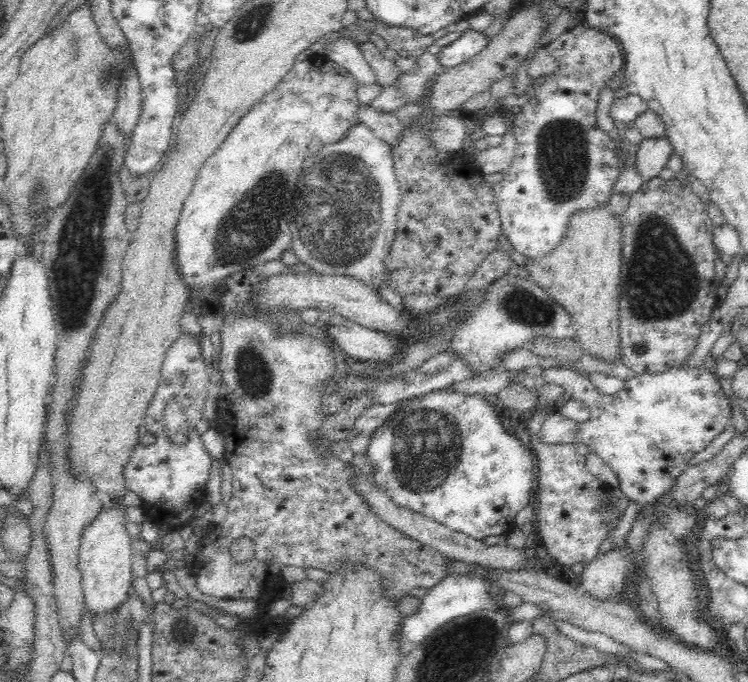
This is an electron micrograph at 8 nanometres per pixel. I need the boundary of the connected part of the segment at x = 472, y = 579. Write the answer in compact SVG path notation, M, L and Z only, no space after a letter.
M469 574L445 576L421 597L418 610L414 614L403 617L395 640L401 642L402 649L411 649L412 646L415 647L420 642L424 642L425 638L428 638L434 630L439 626L446 625L453 618L470 614L481 608L501 610L503 605L500 602L500 595L497 595L495 600L490 600L487 593L490 588L496 588L495 584L490 584L479 576L469 576Z

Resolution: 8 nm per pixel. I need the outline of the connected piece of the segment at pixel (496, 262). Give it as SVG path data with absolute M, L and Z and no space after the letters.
M498 247L486 255L478 270L474 272L474 276L468 281L466 291L488 287L515 266L514 258L508 253L508 250Z

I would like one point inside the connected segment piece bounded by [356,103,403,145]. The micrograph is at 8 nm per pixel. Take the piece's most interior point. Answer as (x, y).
(385, 124)

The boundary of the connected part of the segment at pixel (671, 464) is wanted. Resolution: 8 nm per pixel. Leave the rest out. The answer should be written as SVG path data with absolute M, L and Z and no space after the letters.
M566 367L544 369L545 384L560 385L572 393L572 399L588 406L590 420L581 424L576 444L586 444L612 469L621 482L621 491L628 499L637 500L641 508L649 507L670 487L671 482L686 468L694 454L702 451L714 436L730 425L730 400L727 401L714 373L702 368L674 367L664 372L637 374L624 379L624 386L613 396L602 394L589 379Z

